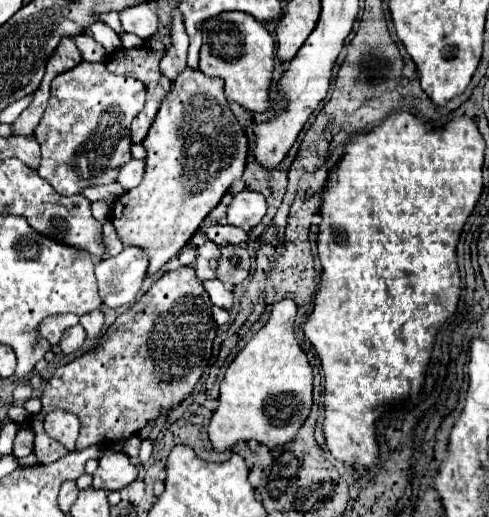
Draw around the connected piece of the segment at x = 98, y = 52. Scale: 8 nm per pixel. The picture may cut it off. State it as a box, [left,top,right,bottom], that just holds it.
[75,35,107,63]

